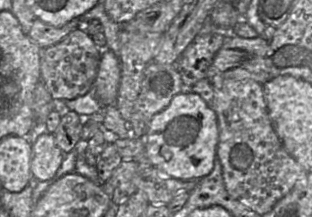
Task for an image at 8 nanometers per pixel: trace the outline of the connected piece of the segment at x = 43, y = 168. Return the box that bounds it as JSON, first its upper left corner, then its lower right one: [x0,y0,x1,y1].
[31,133,64,181]

